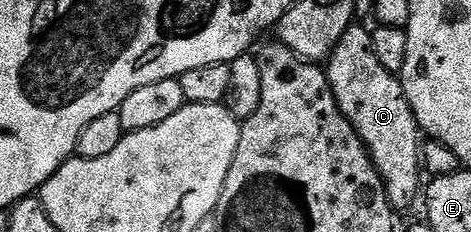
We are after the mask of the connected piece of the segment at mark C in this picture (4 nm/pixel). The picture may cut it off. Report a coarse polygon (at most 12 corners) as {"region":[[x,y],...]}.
{"region":[[351,24],[324,71],[395,213],[420,200],[401,79]]}

